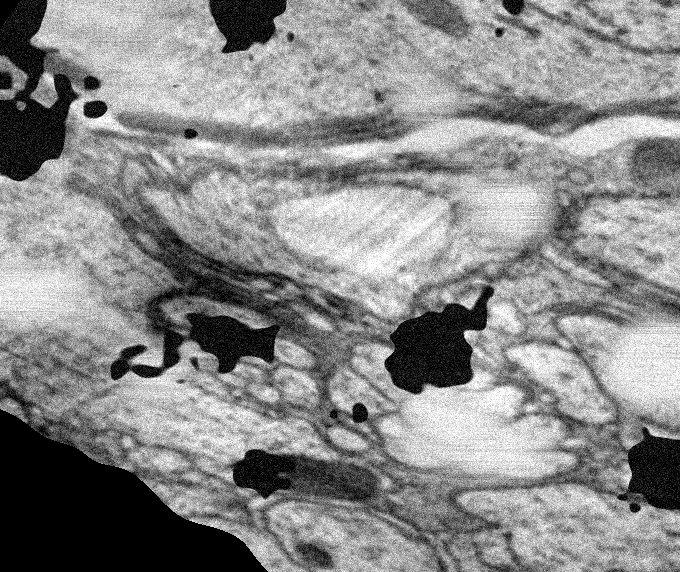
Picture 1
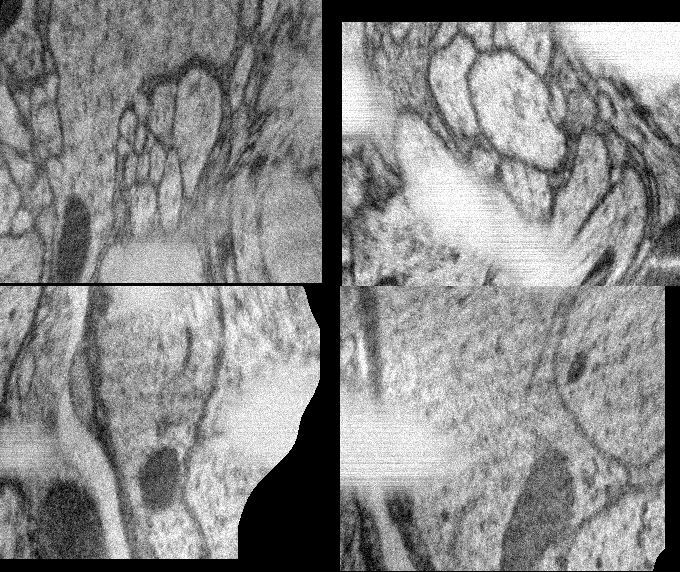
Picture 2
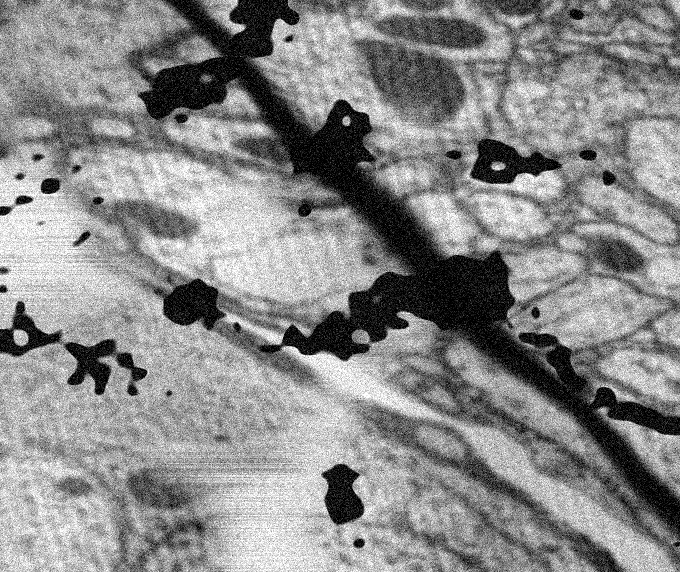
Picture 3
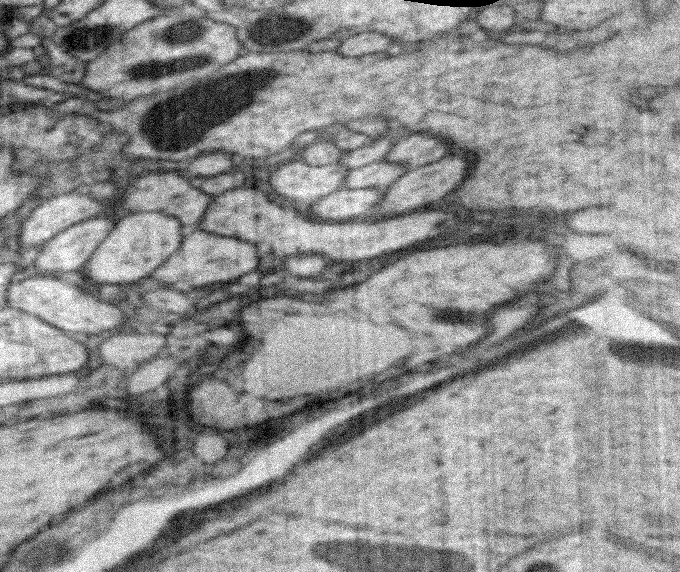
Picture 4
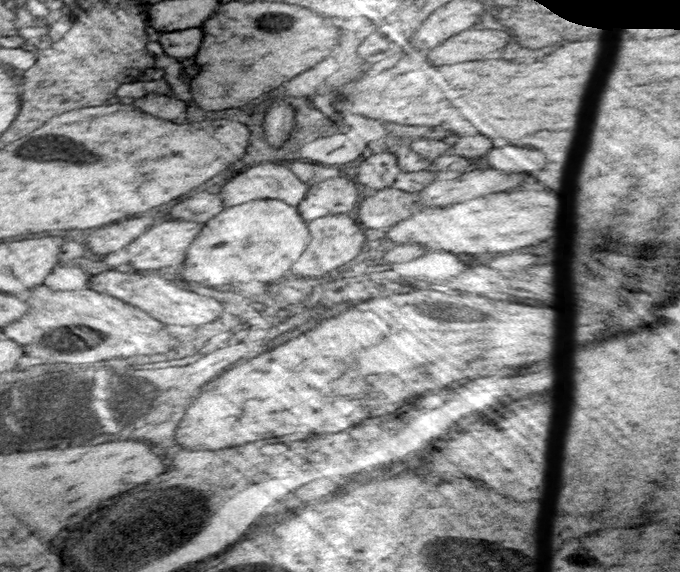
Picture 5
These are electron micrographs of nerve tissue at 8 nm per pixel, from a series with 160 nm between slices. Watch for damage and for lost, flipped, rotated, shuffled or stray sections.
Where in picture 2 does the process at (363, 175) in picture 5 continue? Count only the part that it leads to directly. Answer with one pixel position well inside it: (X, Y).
(143, 208)

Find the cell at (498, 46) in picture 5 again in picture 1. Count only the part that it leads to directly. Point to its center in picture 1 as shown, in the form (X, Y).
(167, 462)

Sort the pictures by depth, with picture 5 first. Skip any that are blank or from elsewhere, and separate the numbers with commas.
5, 2, 1, 4, 3

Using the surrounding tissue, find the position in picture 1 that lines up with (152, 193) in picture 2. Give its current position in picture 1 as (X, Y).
(300, 384)

